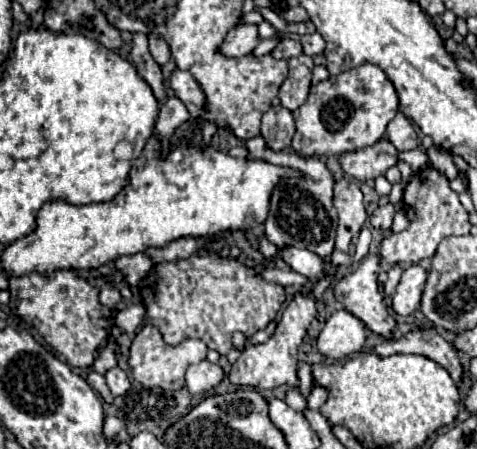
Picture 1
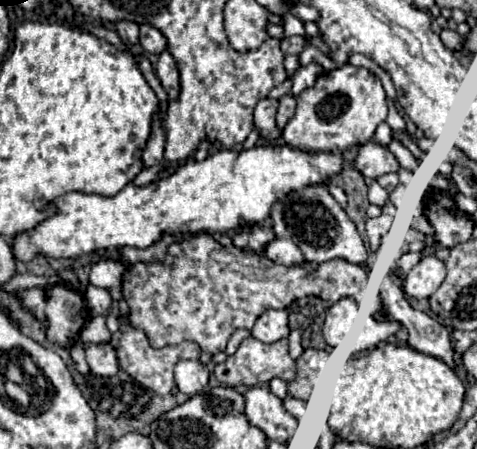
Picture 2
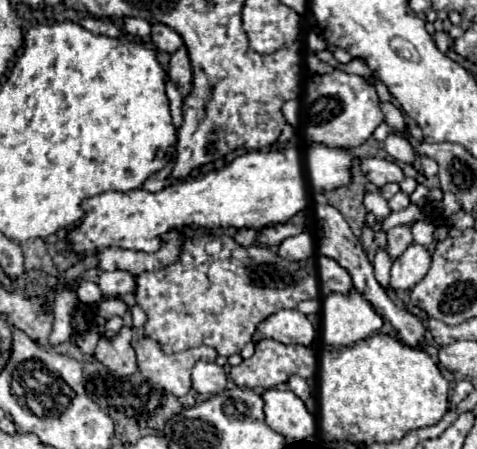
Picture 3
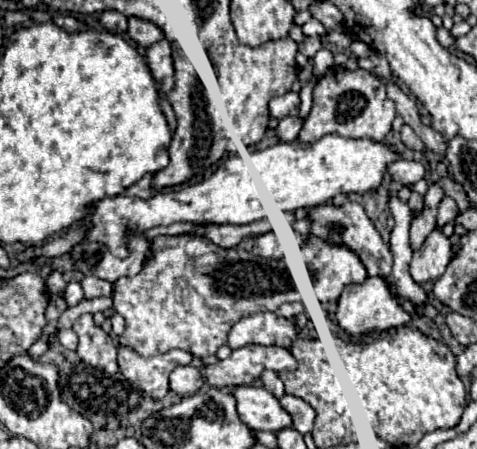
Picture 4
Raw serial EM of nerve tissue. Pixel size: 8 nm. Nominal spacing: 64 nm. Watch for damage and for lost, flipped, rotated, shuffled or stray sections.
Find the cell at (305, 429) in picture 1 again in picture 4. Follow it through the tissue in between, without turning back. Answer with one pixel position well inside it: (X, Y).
(258, 409)

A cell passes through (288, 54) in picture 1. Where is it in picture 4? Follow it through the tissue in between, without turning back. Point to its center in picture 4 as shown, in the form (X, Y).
(310, 47)

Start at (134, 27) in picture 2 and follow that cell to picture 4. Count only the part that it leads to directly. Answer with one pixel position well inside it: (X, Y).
(115, 20)

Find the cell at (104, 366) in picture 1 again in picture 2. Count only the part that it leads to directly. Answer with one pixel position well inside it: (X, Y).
(97, 333)

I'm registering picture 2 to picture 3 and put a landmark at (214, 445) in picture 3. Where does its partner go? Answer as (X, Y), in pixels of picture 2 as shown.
(194, 443)

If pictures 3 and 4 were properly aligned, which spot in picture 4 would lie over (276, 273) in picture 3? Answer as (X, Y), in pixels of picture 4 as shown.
(254, 276)

